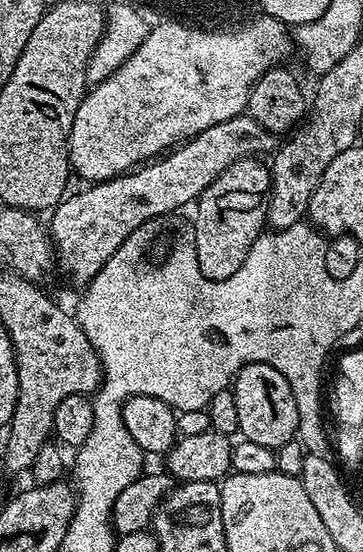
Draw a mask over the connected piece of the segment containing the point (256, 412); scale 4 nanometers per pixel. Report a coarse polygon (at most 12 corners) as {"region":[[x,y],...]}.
{"region":[[269,364],[230,385],[239,435],[278,449],[297,439],[294,390]]}

